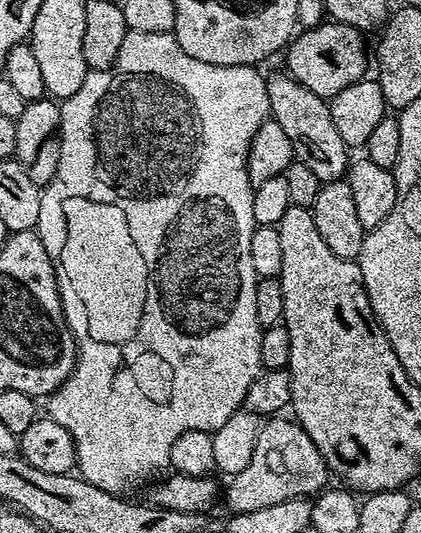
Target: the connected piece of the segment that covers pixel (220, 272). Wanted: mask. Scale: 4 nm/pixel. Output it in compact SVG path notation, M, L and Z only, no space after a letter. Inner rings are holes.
M128 32L122 42L122 50L118 50L118 58L106 70L97 72L89 71L86 82L82 82L78 94L60 104L60 157L58 158L58 170L54 170L54 178L49 184L43 185L40 194L40 209L38 210L38 222L35 231L42 238L42 246L46 246L46 254L50 254L52 265L56 267L56 281L60 287L60 301L66 314L66 322L70 326L73 338L76 339L76 368L70 374L70 378L57 392L47 397L47 415L58 426L66 426L74 438L76 446L76 468L79 475L86 482L98 486L98 490L106 490L117 494L128 494L135 484L143 482L147 476L155 474L159 468L167 469L170 465L170 450L174 450L174 442L182 438L187 432L210 432L214 433L225 425L230 414L241 411L244 406L246 392L250 390L250 384L262 370L260 362L260 333L262 331L258 322L258 314L254 314L254 290L258 279L253 264L250 262L250 238L257 228L254 222L254 202L252 193L254 191L250 178L248 177L248 151L254 138L258 134L258 126L269 119L268 111L268 81L256 70L237 70L226 66L214 66L210 62L198 62L198 58L190 58L182 46L178 46L175 35L172 32L162 34L142 34L141 32Z

